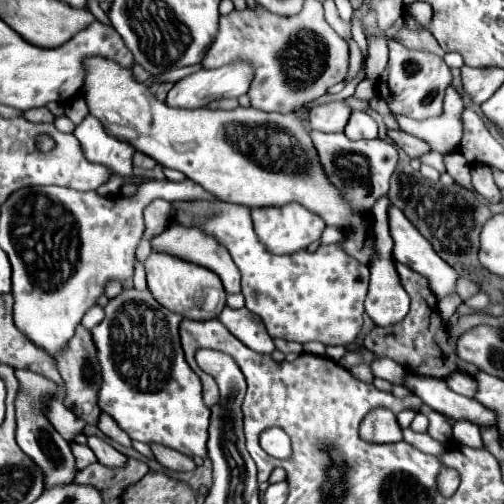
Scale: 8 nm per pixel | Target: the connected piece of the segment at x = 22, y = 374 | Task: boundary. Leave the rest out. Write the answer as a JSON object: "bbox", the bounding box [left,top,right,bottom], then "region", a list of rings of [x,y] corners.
{"bbox":[15,369,75,489],"region":[[[15,369],[15,377],[19,381],[19,393],[15,399],[17,407],[17,433],[15,441],[19,449],[41,469],[45,475],[45,489],[51,489],[53,485],[71,485],[75,483],[75,457],[69,449],[69,443],[49,425],[49,421],[43,415],[45,399],[49,399],[53,393],[57,393],[57,385],[51,379],[45,379],[37,373],[25,371],[25,369]]]}

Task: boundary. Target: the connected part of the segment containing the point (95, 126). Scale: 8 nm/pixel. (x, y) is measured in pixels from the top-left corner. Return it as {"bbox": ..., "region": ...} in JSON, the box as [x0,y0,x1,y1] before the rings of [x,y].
{"bbox":[73,115,133,177],"region":[[[87,115],[81,125],[73,131],[73,135],[79,139],[85,157],[91,163],[101,163],[109,167],[115,175],[131,177],[133,175],[133,145],[127,141],[121,141],[117,137],[111,137],[101,123],[95,121],[93,115]]]}

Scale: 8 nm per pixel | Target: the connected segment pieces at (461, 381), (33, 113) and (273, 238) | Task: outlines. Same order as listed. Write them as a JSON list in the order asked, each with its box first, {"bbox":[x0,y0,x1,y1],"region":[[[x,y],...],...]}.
[{"bbox":[445,371,477,397],"region":[[[453,371],[451,375],[445,377],[445,383],[447,383],[455,393],[461,393],[461,395],[467,395],[467,397],[475,397],[475,395],[477,395],[477,383],[473,383],[473,377],[467,375],[467,373]]]},{"bbox":[23,107,53,123],"region":[[[37,107],[37,109],[27,109],[23,113],[29,121],[35,121],[35,123],[53,123],[53,113],[47,109],[47,107]]]},{"bbox":[251,203,325,255],"region":[[[297,203],[283,205],[283,207],[253,209],[251,217],[253,217],[253,227],[255,227],[255,233],[257,233],[259,241],[273,255],[289,255],[289,253],[297,253],[301,249],[307,249],[311,243],[319,241],[323,229],[325,229],[325,223],[315,213],[307,211],[305,207],[301,207]]]}]

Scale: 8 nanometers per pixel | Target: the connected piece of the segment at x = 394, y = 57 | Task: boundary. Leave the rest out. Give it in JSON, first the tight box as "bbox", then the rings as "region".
{"bbox":[377,39,453,121],"region":[[[389,39],[389,63],[377,85],[377,91],[387,101],[393,113],[423,121],[441,115],[445,89],[451,85],[451,79],[453,79],[451,71],[441,57],[421,53],[421,51],[409,51],[397,41]]]}

